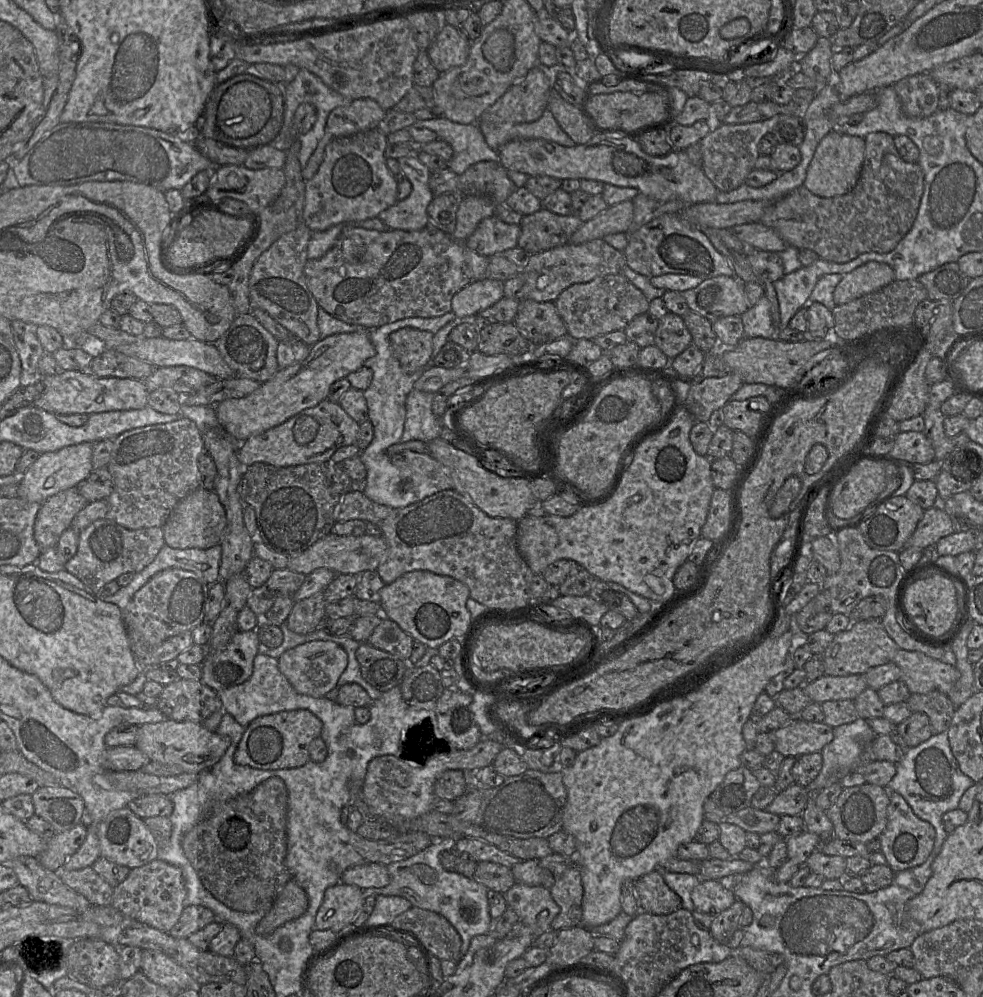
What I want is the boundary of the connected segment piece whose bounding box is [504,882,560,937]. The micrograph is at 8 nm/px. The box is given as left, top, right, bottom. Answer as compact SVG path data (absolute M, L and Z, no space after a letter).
M516 882L505 894L507 907L512 908L522 924L529 926L535 937L551 929L560 907L543 885L528 886Z

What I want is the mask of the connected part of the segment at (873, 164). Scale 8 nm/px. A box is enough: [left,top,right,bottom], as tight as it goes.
[759,132,924,263]

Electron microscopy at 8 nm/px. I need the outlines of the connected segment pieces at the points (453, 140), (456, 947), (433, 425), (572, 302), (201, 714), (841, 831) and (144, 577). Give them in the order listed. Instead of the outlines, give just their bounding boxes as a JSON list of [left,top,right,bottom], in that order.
[[414,116,499,176],[391,906,461,963],[400,388,443,443],[554,274,649,340],[157,678,224,723],[826,783,889,844],[98,544,222,611]]

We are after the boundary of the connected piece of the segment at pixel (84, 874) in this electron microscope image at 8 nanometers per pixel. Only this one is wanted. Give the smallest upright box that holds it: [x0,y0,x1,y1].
[59,866,113,905]

